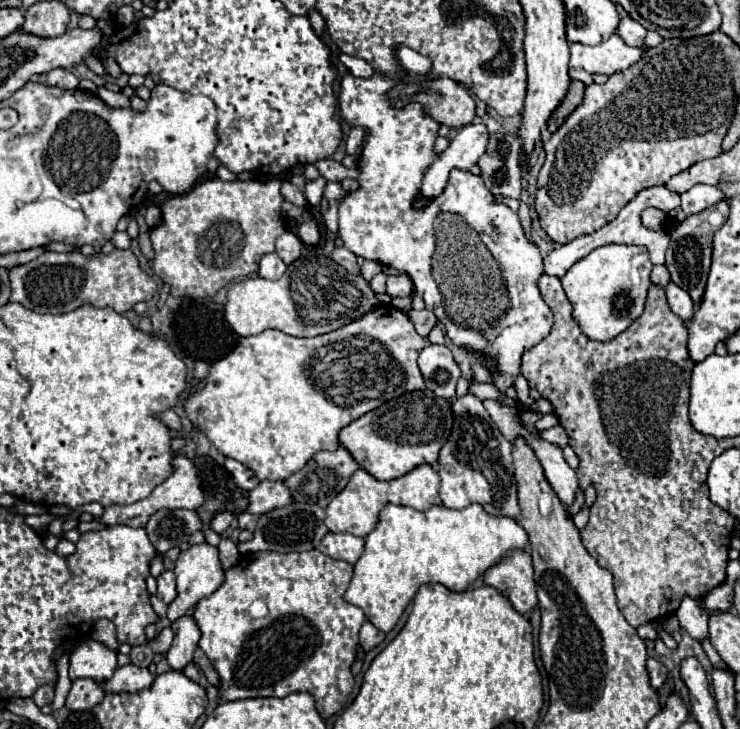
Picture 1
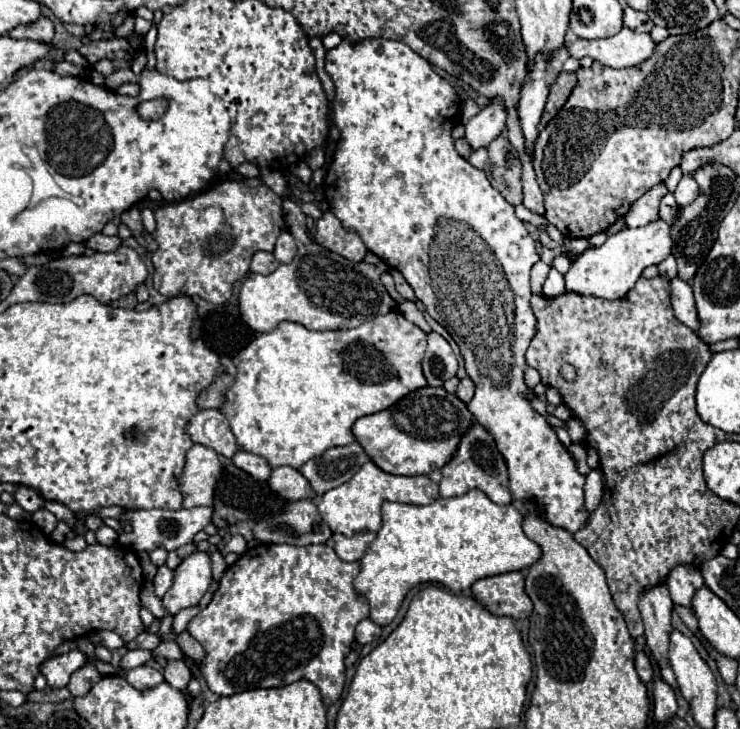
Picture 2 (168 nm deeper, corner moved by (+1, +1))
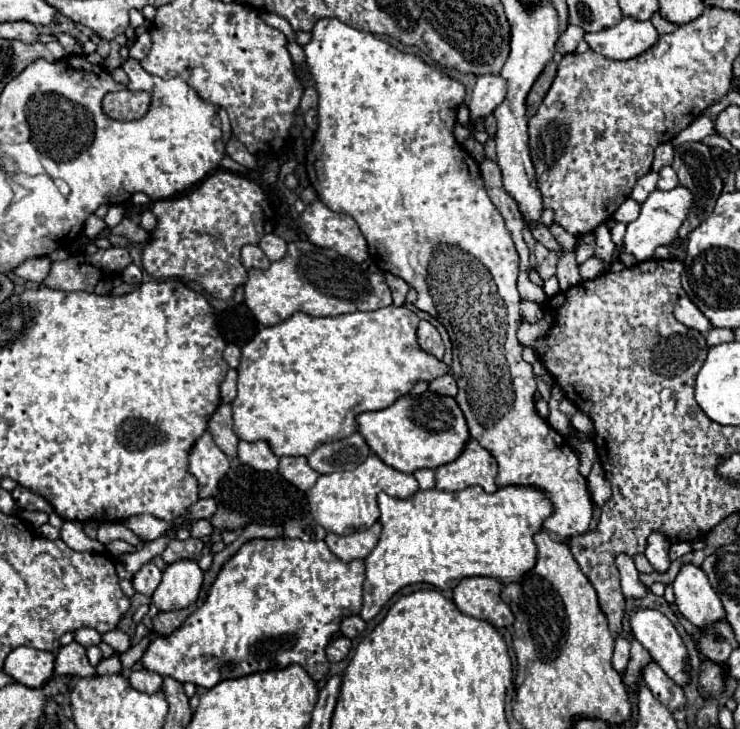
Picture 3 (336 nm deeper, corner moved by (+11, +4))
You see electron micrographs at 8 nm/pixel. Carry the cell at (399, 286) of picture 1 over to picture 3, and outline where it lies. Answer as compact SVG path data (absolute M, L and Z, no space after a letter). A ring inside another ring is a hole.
M386 275L386 281L392 289L392 297L394 297L394 305L404 305L406 303L406 293L408 293L408 283L404 283L404 279L396 277L396 275Z

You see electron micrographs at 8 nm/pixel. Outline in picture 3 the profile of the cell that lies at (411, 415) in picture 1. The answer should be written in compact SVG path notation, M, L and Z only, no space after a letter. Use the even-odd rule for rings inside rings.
M436 393L422 395L404 395L394 405L362 413L358 417L360 435L366 439L368 447L390 467L402 473L414 473L416 469L436 469L440 465L450 463L464 451L464 443L468 443L470 433L466 419L454 397L444 397Z

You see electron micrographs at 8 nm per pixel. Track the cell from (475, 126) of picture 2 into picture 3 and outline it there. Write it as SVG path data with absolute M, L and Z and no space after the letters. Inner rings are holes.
M480 75L470 101L470 115L474 121L482 121L490 115L506 95L506 79L502 75Z

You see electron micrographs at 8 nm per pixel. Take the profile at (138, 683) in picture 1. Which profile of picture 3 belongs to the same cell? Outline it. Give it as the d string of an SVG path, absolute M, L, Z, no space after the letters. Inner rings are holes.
M132 671L130 677L128 677L130 685L136 689L136 691L142 691L142 693L158 693L162 691L162 677L152 673L152 671Z

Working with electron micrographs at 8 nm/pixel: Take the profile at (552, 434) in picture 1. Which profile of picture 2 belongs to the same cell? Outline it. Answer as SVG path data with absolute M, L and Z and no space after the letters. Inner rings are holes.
M576 418L566 420L566 426L564 428L568 430L568 434L570 434L570 438L572 438L574 444L580 444L584 440L584 436L586 436L586 428Z

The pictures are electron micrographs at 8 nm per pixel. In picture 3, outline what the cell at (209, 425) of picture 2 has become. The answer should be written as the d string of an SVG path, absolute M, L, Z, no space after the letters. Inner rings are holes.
M230 403L220 405L220 411L212 415L208 429L212 431L212 437L220 445L220 449L228 457L236 457L238 437L234 435L234 429L232 429L232 405Z

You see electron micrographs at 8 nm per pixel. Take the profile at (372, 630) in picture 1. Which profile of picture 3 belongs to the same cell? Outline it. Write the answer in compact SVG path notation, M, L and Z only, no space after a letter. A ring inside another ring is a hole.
M354 615L354 617L346 617L346 619L342 621L342 627L340 627L340 629L342 629L342 635L354 639L354 637L358 637L358 635L366 629L366 623L362 621L362 617Z

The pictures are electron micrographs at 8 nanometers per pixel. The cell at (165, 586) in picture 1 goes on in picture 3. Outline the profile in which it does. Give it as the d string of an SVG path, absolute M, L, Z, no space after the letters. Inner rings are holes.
M144 563L142 569L132 577L132 587L134 591L150 597L154 589L160 585L160 569L154 563Z

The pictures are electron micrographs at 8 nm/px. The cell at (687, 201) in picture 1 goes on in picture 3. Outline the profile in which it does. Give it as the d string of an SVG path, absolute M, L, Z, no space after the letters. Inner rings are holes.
M664 167L664 169L660 171L658 187L660 187L660 189L664 189L664 191L668 191L668 189L674 189L676 185L678 185L678 177L676 177L674 169L672 169L672 167Z

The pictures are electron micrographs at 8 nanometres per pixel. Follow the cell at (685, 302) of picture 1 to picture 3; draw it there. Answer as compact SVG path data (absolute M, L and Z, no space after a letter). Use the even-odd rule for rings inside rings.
M680 297L674 309L674 315L680 323L684 323L686 327L692 327L696 331L700 331L702 335L706 335L712 329L712 323L708 323L706 315L688 299L688 297Z

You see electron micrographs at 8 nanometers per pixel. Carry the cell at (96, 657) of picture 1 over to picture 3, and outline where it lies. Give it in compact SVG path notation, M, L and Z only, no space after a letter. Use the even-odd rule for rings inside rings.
M16 647L6 657L2 671L26 687L40 687L54 675L54 655L32 647Z

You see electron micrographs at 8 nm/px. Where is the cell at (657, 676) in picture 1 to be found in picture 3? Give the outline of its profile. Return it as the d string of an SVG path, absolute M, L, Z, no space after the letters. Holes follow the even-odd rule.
M616 637L616 641L614 641L614 653L612 653L612 667L618 673L624 673L626 665L628 665L628 659L630 659L630 643L628 643L628 639Z

